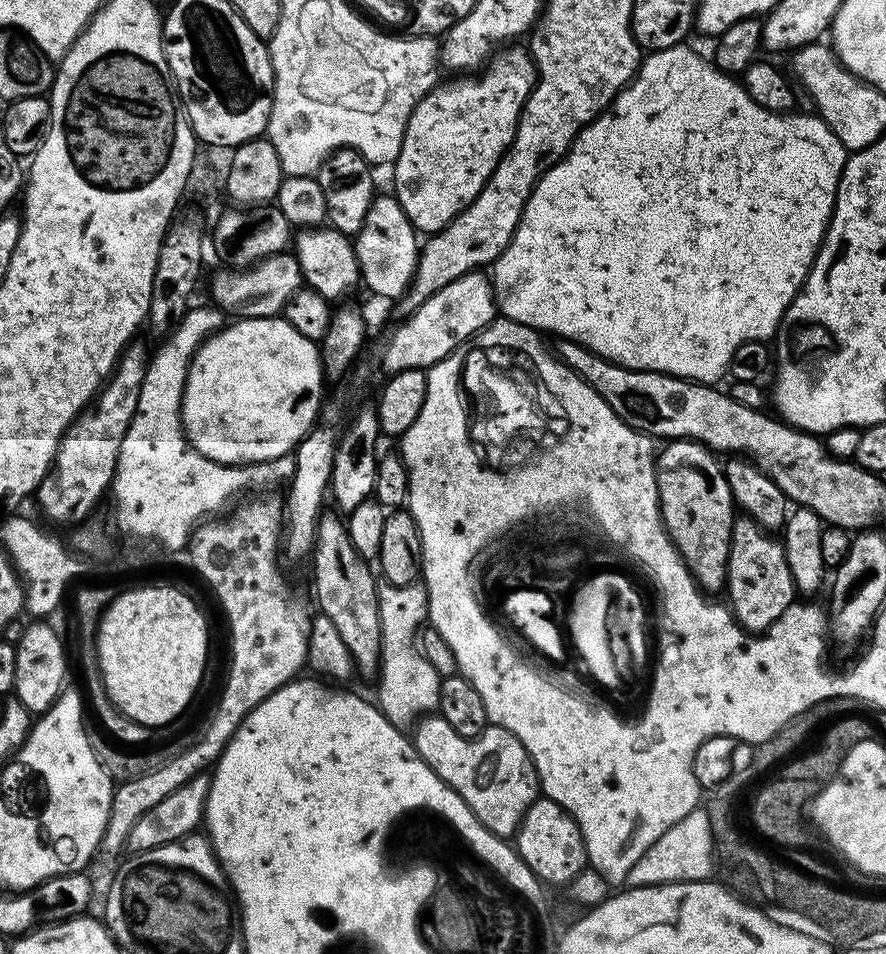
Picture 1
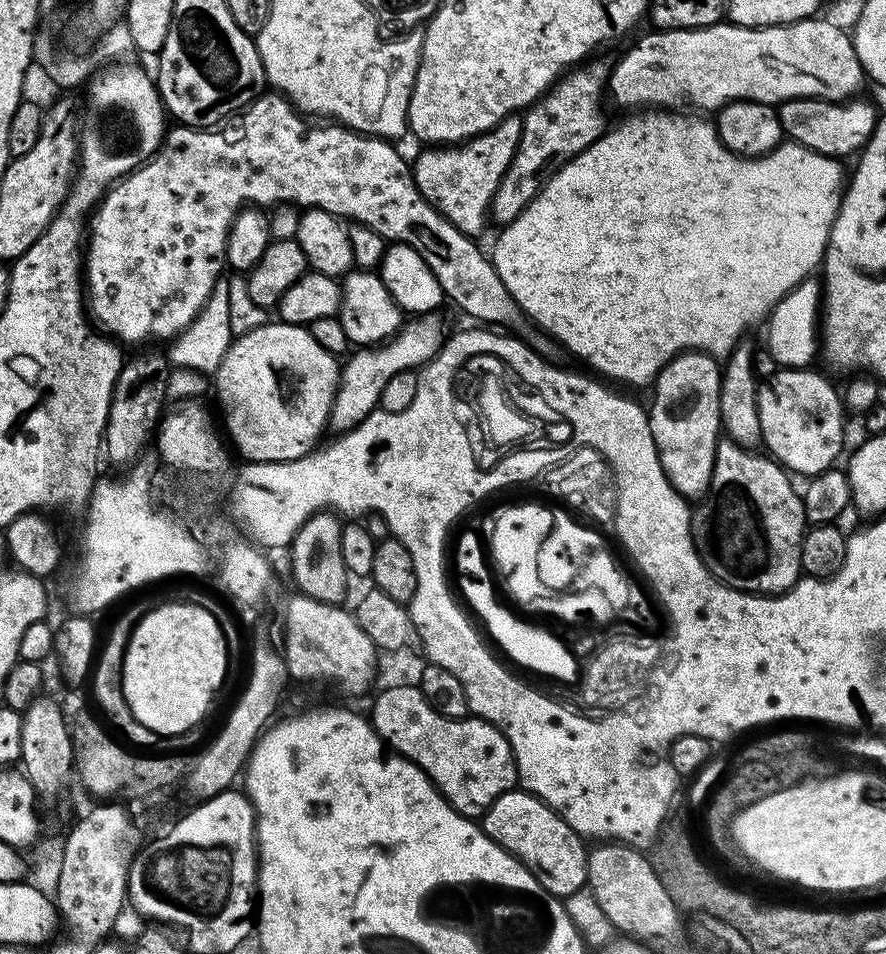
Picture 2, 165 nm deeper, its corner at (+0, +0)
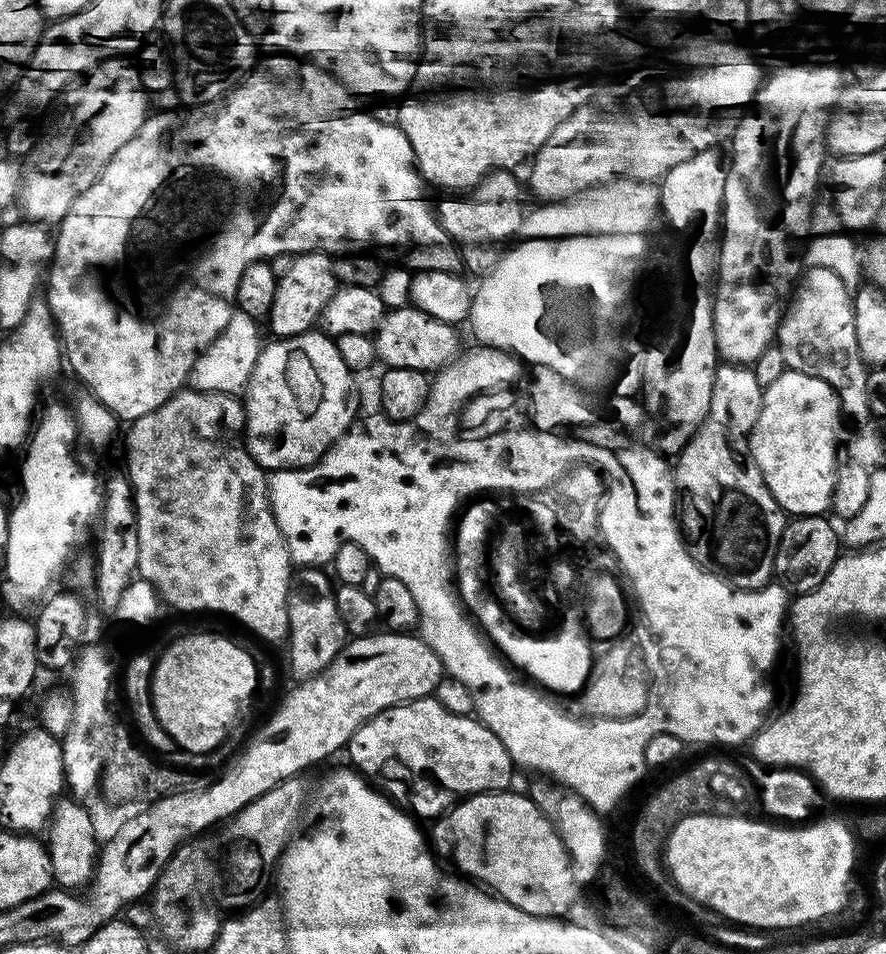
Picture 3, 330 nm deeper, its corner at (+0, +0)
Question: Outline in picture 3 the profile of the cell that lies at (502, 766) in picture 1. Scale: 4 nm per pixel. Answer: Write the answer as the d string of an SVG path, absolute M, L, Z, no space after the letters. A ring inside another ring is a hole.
M421 696L419 700L392 704L368 717L349 737L346 753L352 759L351 767L384 795L407 806L413 813L422 812L435 817L445 811L444 788L450 784L450 772L458 762L472 760L468 756L472 750L452 750L452 746L478 746L480 742L476 740L490 740L491 732L493 729L481 724L479 719L452 714L432 696ZM446 740L470 742L446 744Z

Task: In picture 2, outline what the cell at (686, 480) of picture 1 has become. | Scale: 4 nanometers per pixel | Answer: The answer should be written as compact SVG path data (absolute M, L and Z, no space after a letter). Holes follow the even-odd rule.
M690 352L668 364L654 381L656 393L652 396L648 425L666 478L685 498L700 496L714 484L716 446L722 436L721 375L717 357L707 356L704 352Z

